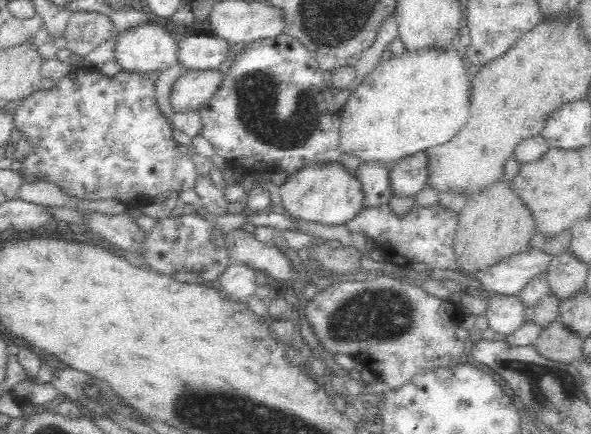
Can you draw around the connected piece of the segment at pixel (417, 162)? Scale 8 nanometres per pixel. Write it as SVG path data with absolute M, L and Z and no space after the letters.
M417 151L395 159L391 163L391 187L395 194L415 196L428 186L429 171L428 151Z

